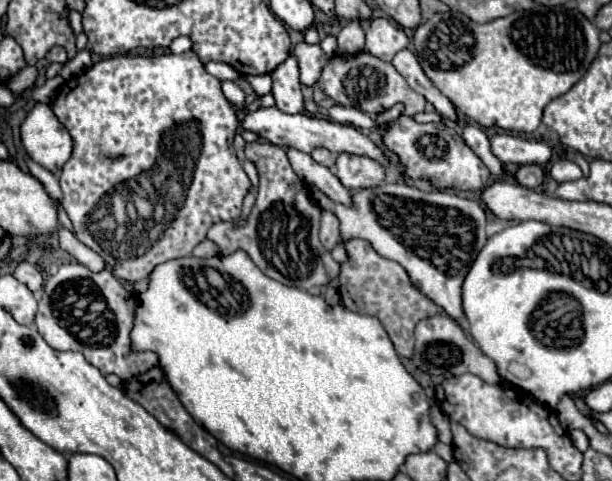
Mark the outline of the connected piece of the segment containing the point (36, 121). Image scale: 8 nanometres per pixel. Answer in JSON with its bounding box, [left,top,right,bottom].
[21,104,71,174]

